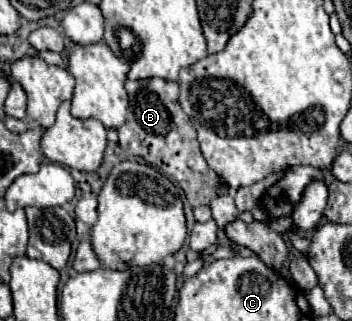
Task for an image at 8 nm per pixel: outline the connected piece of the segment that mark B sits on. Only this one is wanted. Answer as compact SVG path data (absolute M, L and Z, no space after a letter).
M147 78L135 82L127 80L125 88L129 94L129 116L119 128L119 146L129 156L143 158L147 164L159 168L167 178L173 178L183 188L191 206L209 204L215 196L227 194L227 184L205 162L195 138L195 126L177 102L179 84L163 78Z

